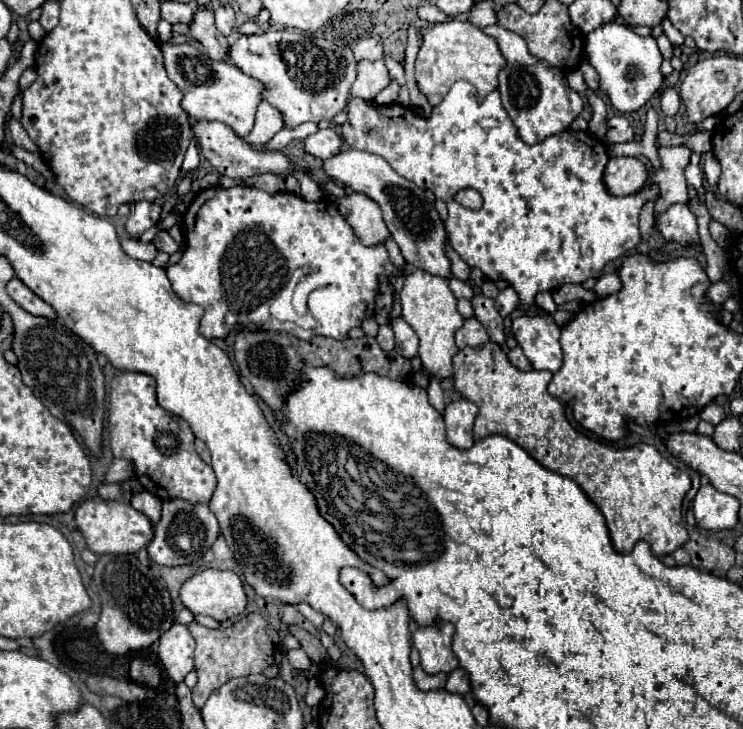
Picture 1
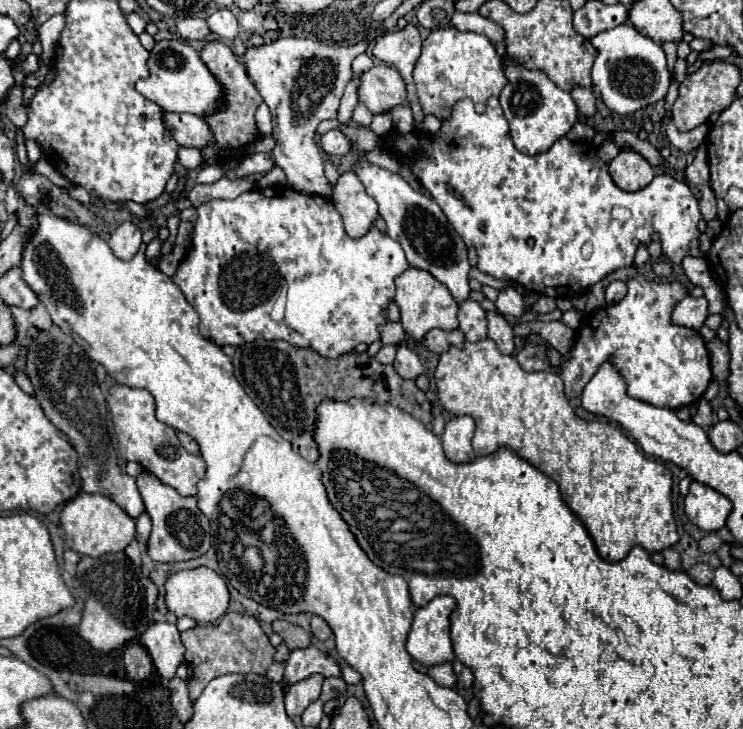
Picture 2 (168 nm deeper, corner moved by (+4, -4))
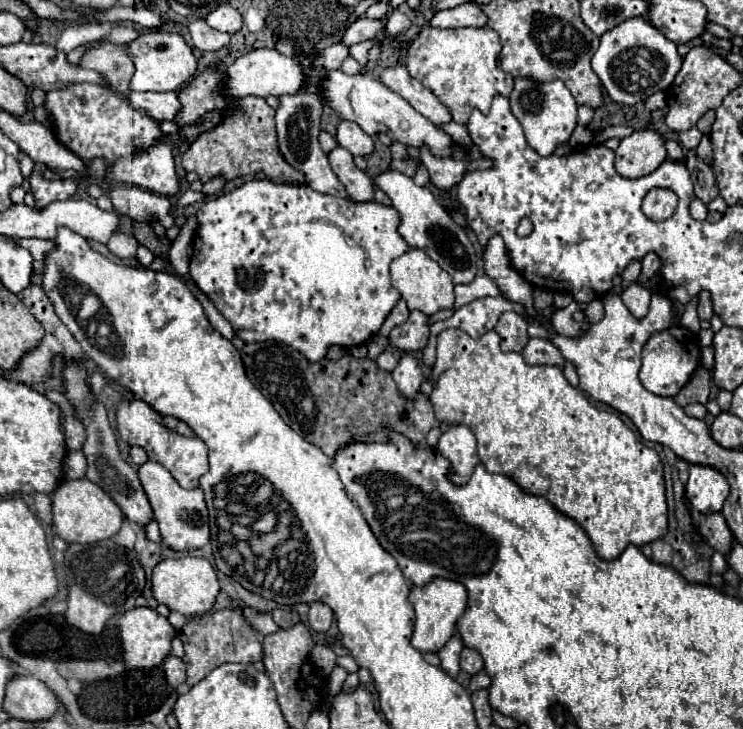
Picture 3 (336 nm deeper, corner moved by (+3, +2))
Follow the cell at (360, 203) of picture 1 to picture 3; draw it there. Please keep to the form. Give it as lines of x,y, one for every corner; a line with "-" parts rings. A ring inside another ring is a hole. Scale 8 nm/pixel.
341,146
333,148
333,152
327,158
329,158
329,164
331,164
335,176
345,186
349,200
353,200
353,202
371,202
373,200
375,188
373,188
369,176
353,164
353,156
345,148
341,148

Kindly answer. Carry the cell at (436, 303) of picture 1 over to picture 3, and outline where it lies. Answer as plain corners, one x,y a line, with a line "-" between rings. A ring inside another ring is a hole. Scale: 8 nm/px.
409,250
401,258
393,260
391,264
391,284
399,290
401,298
407,302
409,310
421,310
423,314
431,316
441,310
451,310
455,304
453,280
451,276
439,268
423,250

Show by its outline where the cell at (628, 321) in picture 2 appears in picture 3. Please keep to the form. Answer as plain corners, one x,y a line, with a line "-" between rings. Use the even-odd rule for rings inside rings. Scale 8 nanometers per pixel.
671,326
667,330
651,334
647,344
643,346
643,364
639,370
639,380
649,392
653,392
657,396
673,398
689,382
689,378
697,370
699,362
701,362
699,338
693,332
689,332
687,328

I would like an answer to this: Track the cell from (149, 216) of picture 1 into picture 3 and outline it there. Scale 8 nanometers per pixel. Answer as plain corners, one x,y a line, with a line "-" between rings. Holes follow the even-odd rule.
115,232
111,236
111,240
107,242
107,248
111,250
111,254
115,254
117,258
133,258
135,252
137,252
137,240
135,236
131,234
121,234
121,232

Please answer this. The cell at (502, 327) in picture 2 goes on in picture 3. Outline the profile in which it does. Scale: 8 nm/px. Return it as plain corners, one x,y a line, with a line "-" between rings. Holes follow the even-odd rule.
505,312
501,314
495,332
501,336
501,350
503,352
522,352
525,342
529,340
527,336
527,322
523,316
515,312

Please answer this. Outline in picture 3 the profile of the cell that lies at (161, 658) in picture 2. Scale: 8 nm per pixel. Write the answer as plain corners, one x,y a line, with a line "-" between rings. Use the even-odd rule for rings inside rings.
135,608
119,616
119,638
123,644
123,658
133,668
157,668
171,654
171,642
177,636
167,618
151,608

